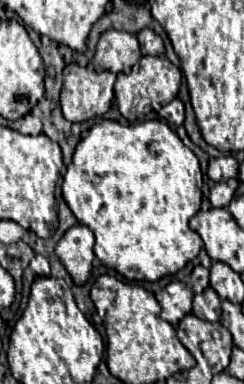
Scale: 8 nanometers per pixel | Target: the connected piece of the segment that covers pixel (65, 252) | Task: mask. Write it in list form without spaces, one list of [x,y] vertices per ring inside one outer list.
[[[86,225],[70,227],[60,243],[56,245],[56,255],[70,273],[76,285],[84,285],[90,279],[94,261],[94,235]]]

